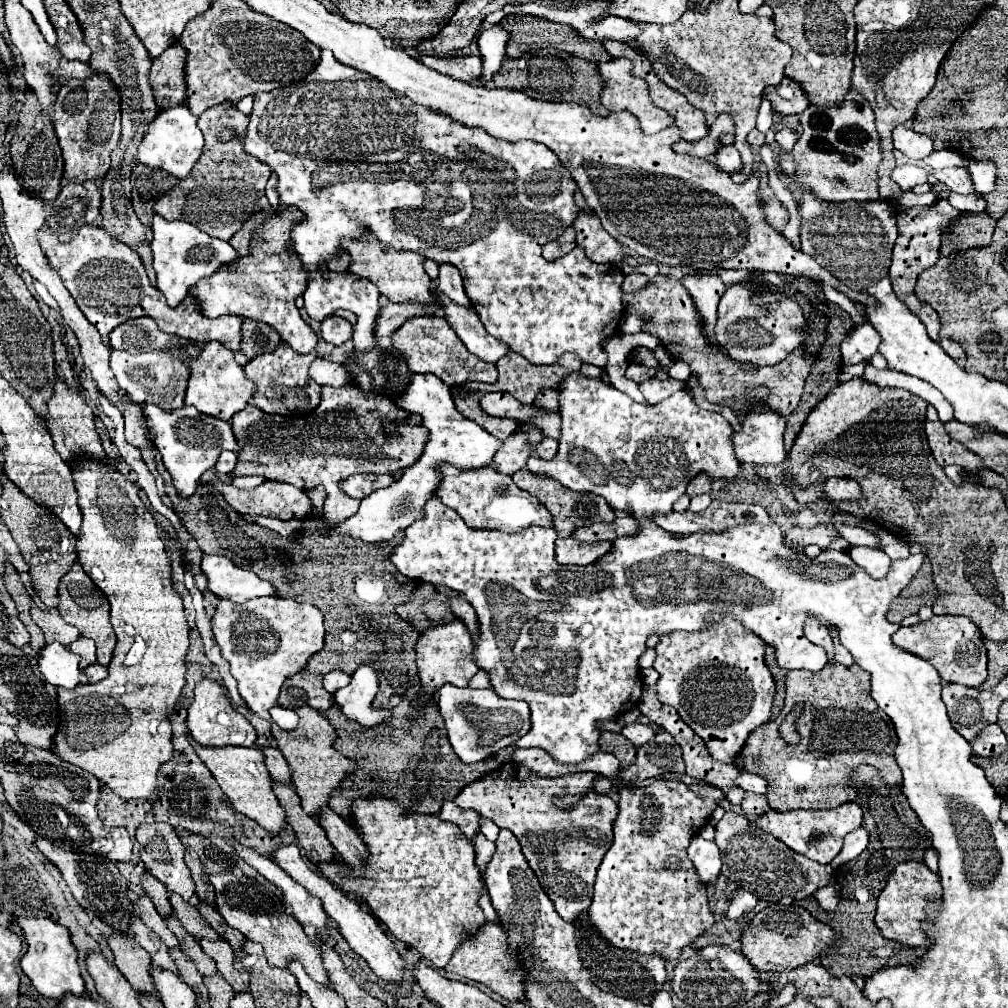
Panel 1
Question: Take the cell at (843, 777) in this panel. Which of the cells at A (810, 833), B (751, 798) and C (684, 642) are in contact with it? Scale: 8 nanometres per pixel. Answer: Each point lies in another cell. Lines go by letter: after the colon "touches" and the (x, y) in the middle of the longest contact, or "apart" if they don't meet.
A: touches (811, 809)
B: touches (768, 801)
C: touches (748, 737)

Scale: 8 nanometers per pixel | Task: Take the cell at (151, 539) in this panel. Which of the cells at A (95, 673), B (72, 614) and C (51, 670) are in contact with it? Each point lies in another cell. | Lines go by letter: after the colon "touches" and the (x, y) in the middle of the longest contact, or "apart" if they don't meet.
A: touches (101, 679)
B: touches (109, 607)
C: touches (68, 688)

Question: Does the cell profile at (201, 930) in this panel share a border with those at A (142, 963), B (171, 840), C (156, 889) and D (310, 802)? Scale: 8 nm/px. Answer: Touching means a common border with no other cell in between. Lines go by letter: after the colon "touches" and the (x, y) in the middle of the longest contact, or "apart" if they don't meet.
A: apart
B: touches (180, 896)
C: touches (170, 903)
D: apart

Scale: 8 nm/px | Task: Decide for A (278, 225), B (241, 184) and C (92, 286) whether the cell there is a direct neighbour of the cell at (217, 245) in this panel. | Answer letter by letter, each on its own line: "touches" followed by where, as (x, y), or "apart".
A: touches (214, 273)
B: touches (192, 225)
C: touches (166, 300)

